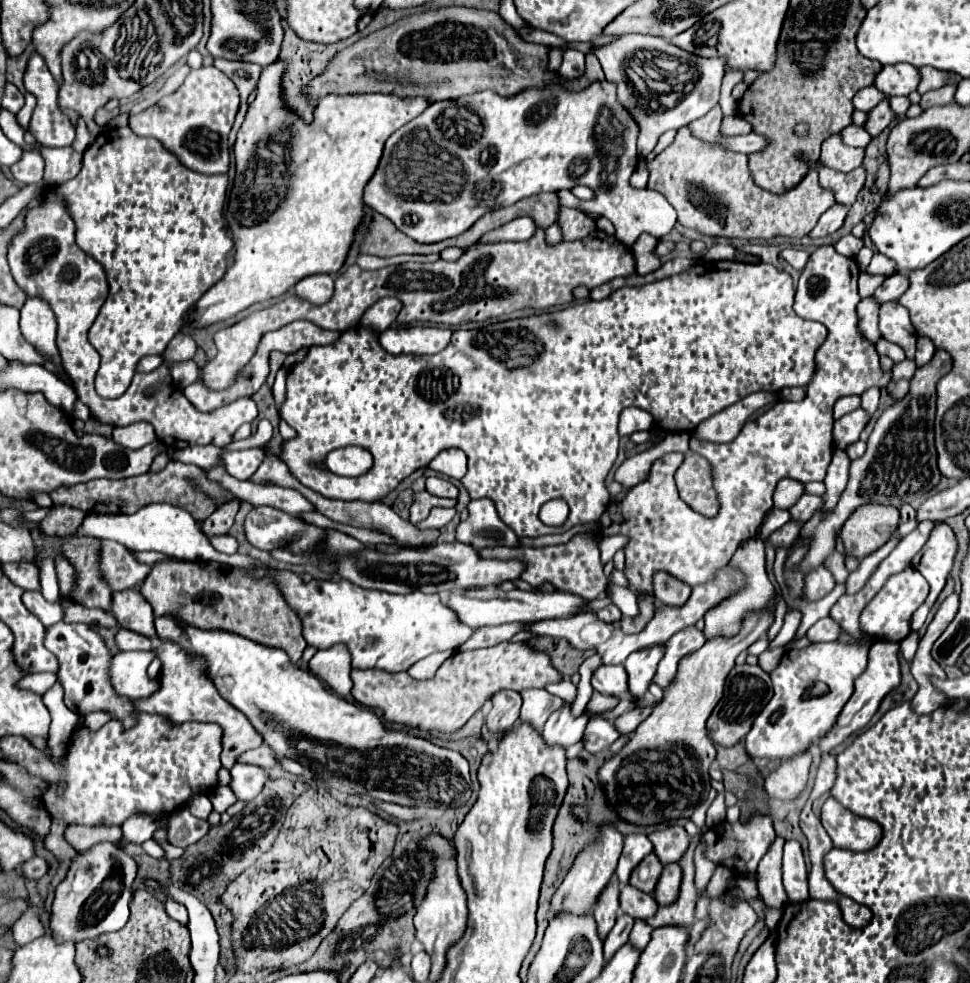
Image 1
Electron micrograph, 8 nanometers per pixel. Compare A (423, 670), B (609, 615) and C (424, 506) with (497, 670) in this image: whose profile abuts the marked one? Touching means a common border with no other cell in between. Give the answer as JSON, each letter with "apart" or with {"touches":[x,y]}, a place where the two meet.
{"A":{"touches":[428,678]},"B":"apart","C":"apart"}

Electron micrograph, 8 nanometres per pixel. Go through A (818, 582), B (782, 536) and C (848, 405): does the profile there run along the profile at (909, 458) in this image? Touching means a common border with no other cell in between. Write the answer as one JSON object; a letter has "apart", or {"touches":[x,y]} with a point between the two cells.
{"A":{"touches":[814,568]},"B":{"touches":[800,531]},"C":"apart"}

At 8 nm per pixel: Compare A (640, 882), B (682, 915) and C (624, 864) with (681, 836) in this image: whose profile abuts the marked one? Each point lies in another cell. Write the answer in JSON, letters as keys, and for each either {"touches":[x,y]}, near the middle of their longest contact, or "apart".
{"A":{"touches":[658,858]},"B":{"touches":[686,851]},"C":{"touches":[651,842]}}

